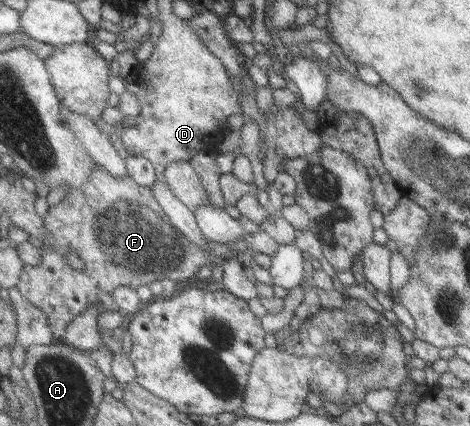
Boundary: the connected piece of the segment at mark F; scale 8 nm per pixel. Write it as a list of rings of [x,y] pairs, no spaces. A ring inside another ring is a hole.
[[[96,163],[93,175],[86,184],[80,189],[70,190],[62,201],[47,210],[44,215],[44,228],[51,243],[42,244],[42,262],[39,266],[26,265],[16,288],[31,304],[36,304],[36,307],[44,311],[57,342],[66,334],[66,328],[92,304],[96,304],[98,308],[104,308],[104,311],[121,311],[118,303],[114,301],[114,290],[120,286],[137,290],[142,285],[150,285],[164,278],[189,284],[193,280],[198,280],[200,267],[204,265],[209,267],[210,263],[214,266],[218,259],[226,260],[228,253],[245,252],[248,249],[253,253],[262,253],[271,257],[279,247],[262,231],[246,234],[233,243],[207,241],[207,247],[196,245],[169,223],[165,210],[154,197],[154,191],[150,187],[134,182],[129,176],[113,177]],[[68,251],[78,253],[78,257],[84,261],[86,268],[82,270],[74,268],[70,261],[66,260]]]

